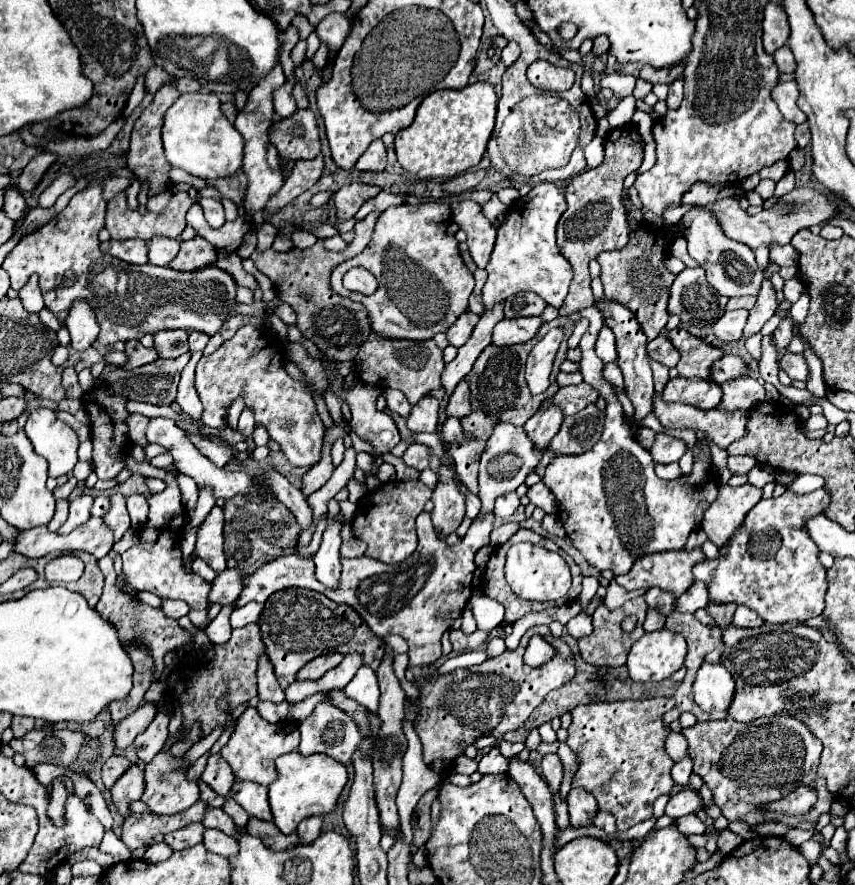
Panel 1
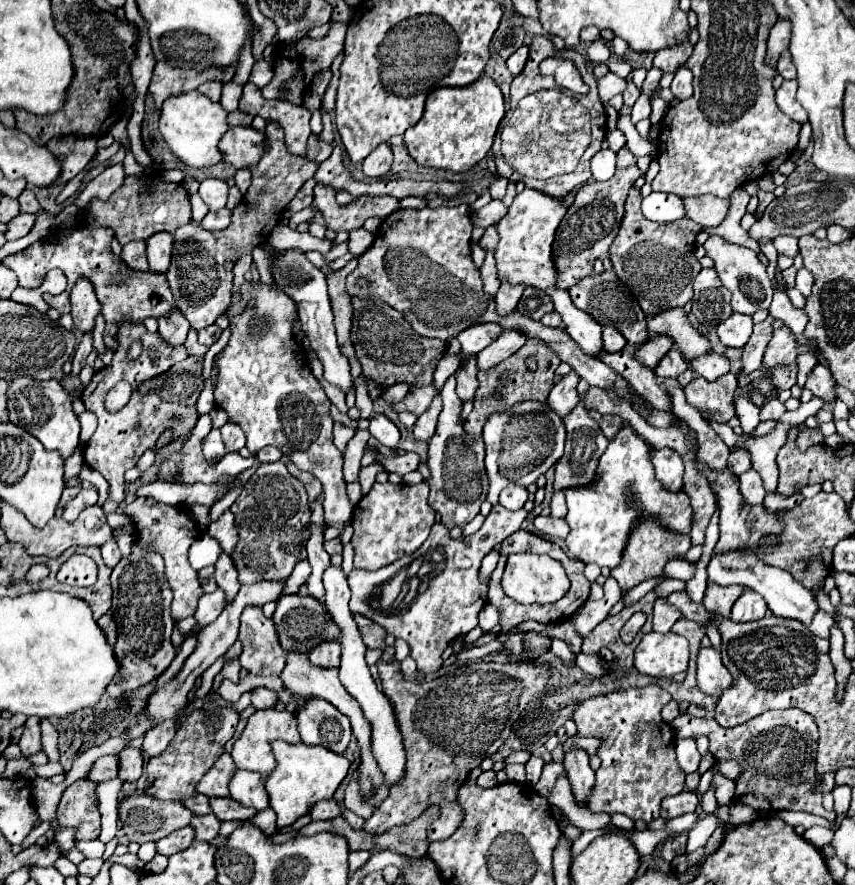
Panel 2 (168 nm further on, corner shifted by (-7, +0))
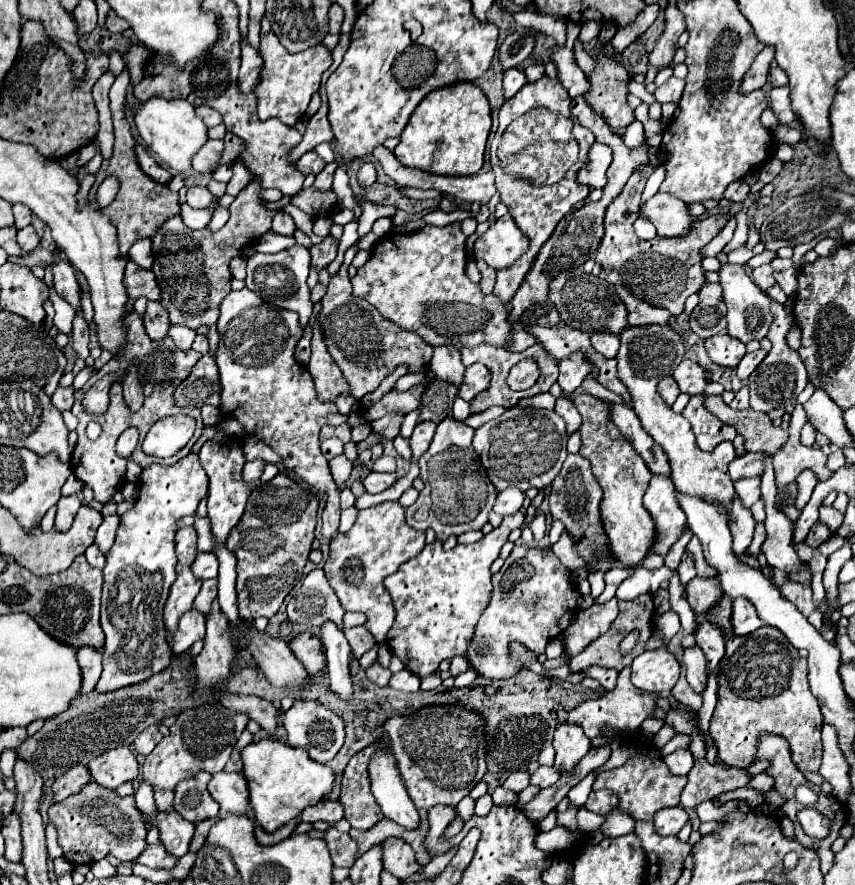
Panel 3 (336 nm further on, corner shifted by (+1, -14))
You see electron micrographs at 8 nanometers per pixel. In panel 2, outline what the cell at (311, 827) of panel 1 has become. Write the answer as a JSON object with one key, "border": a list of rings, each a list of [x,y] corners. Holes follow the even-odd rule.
{"border":[[[325,799],[313,805],[311,809],[311,821],[323,821],[323,819],[333,819],[337,817],[341,811],[337,807],[337,803],[333,799]]]}

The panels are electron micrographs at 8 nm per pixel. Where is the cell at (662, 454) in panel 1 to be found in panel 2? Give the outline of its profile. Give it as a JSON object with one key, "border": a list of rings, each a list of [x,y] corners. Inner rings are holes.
{"border":[[[659,449],[653,453],[653,465],[657,479],[665,485],[665,489],[679,491],[683,487],[683,461],[681,455],[673,449]]]}

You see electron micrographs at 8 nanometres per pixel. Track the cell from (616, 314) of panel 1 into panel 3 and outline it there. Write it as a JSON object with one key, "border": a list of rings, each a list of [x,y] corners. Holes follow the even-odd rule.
{"border":[[[581,267],[559,273],[549,283],[549,299],[557,307],[565,325],[581,329],[585,333],[621,333],[627,327],[627,309],[623,307],[623,301],[617,297],[615,287],[607,283],[603,277],[583,273]]]}

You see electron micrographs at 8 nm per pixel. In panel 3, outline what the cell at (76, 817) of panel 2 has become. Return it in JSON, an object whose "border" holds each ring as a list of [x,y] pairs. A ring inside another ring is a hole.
{"border":[[[91,781],[83,791],[67,797],[61,803],[49,807],[49,823],[57,829],[57,841],[63,849],[63,857],[73,865],[91,865],[107,855],[119,861],[135,861],[147,847],[147,827],[141,811],[135,805],[133,795],[119,797],[115,791]]]}

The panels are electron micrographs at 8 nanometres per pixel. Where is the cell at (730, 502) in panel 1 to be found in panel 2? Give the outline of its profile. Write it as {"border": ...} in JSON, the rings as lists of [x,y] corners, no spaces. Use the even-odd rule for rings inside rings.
{"border":[[[749,469],[743,475],[739,475],[739,491],[747,505],[761,505],[767,495],[767,491],[763,489],[761,477],[755,469]]]}

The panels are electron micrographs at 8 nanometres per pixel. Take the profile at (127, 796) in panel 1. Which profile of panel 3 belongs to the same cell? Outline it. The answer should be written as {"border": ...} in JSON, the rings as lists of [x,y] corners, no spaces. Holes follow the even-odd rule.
{"border":[[[117,747],[87,763],[93,781],[107,789],[117,789],[125,781],[133,781],[139,773],[137,759],[129,747]]]}

